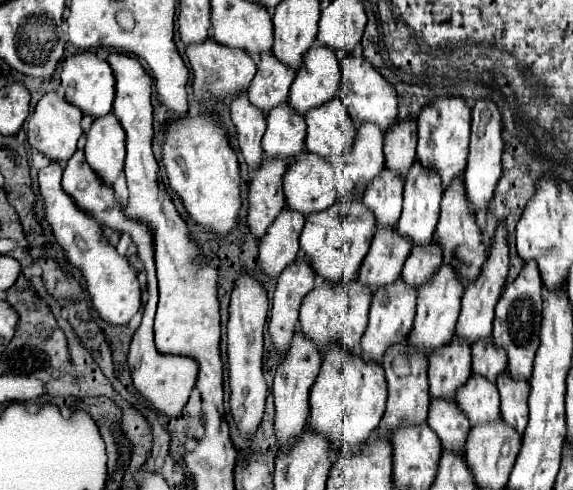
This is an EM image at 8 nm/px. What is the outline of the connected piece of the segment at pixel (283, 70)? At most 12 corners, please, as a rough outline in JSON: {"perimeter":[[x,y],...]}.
{"perimeter":[[262,54],[248,88],[264,116],[288,102],[296,72]]}

